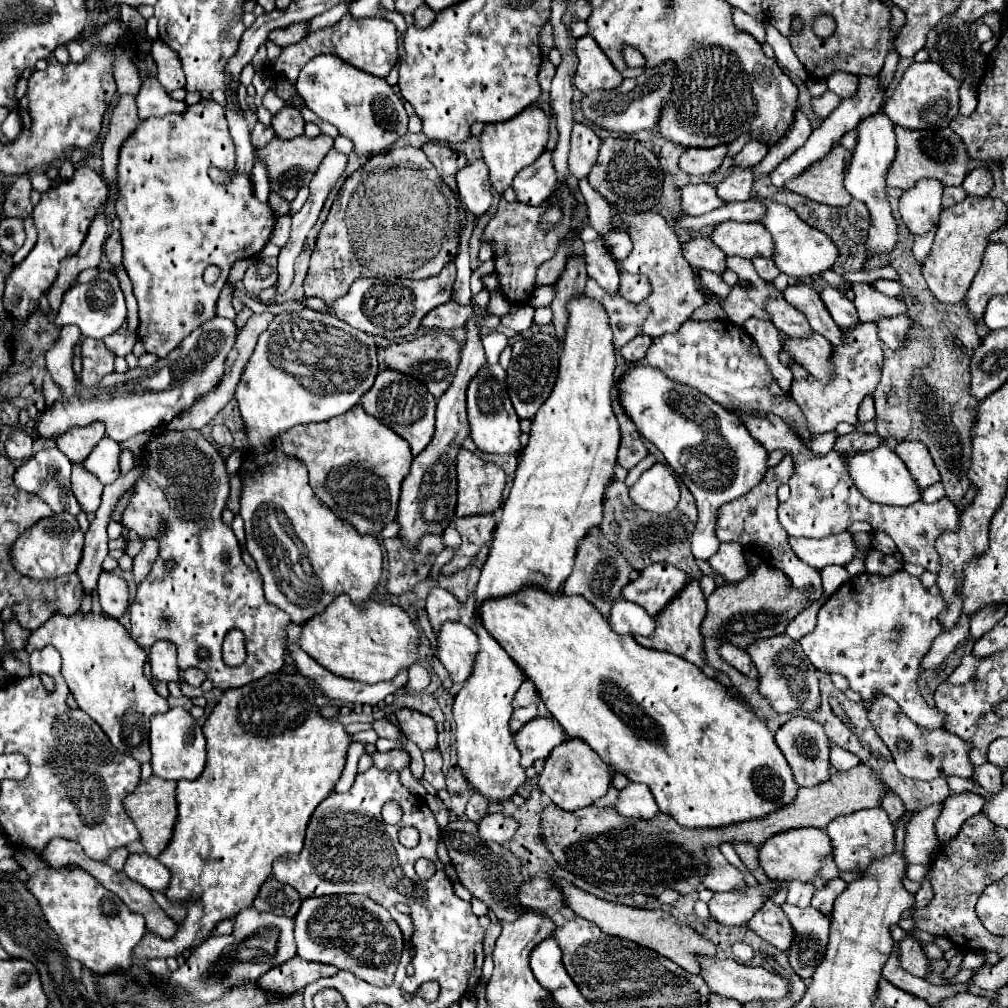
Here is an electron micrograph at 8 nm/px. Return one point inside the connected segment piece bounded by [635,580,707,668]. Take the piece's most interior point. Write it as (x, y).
(677, 631)

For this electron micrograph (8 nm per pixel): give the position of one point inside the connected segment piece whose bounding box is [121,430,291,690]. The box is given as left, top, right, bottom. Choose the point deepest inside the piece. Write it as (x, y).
(185, 485)

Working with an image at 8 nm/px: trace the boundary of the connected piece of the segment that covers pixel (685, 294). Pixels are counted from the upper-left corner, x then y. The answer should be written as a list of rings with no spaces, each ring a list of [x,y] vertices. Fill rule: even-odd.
[[[617,212],[617,214],[625,220],[625,226],[629,228],[627,232],[633,240],[633,252],[621,262],[621,268],[629,274],[647,276],[651,282],[651,294],[647,296],[647,300],[633,304],[625,300],[619,292],[613,292],[613,294],[605,292],[591,278],[587,280],[585,294],[587,298],[597,300],[607,312],[609,324],[613,330],[613,344],[619,350],[639,334],[647,334],[655,338],[655,336],[679,330],[679,326],[693,314],[693,310],[705,304],[705,296],[695,284],[695,276],[697,276],[695,270],[683,258],[683,248],[677,234],[659,214],[653,214],[653,212],[641,212],[641,214]]]

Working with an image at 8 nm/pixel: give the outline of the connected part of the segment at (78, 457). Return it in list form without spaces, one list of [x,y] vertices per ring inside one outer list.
[[[95,422],[83,428],[71,428],[71,432],[65,432],[63,436],[57,438],[57,446],[69,460],[83,462],[103,436],[105,436],[103,424]]]

